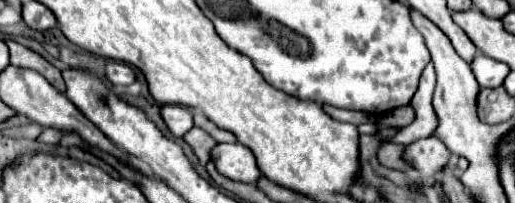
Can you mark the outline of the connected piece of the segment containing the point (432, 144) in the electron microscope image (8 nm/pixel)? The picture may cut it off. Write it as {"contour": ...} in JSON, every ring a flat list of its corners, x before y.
{"contour":[[427,137,427,139,419,139,407,145,405,159,409,159,409,163,421,173,417,183,425,187,425,185,431,185,435,181,433,175,439,173,449,163,451,153,443,147,439,139]]}

